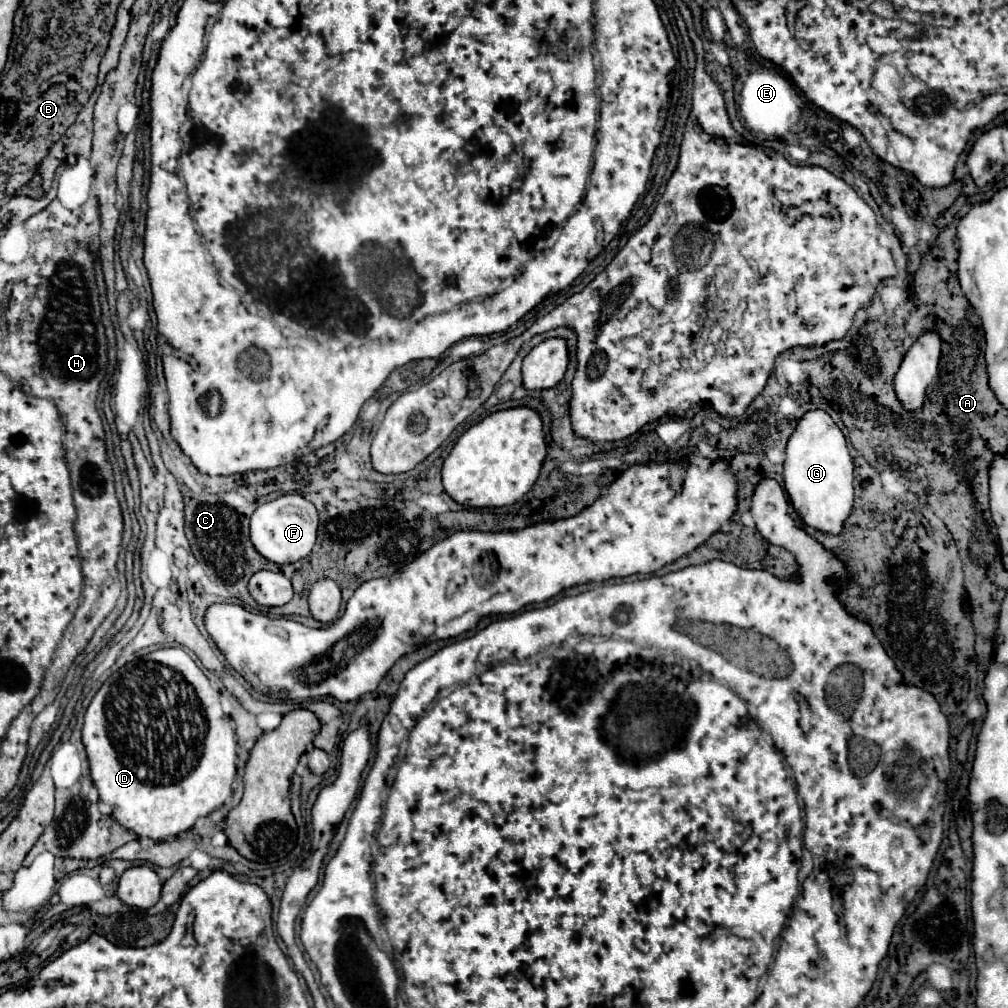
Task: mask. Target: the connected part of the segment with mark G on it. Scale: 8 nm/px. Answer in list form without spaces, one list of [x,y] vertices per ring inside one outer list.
[[[811,410],[799,420],[787,442],[783,482],[797,516],[807,526],[831,536],[841,534],[853,508],[853,460],[843,432],[827,412]]]

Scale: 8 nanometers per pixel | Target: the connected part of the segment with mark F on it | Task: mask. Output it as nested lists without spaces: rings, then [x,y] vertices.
[[[285,494],[285,496],[279,496],[277,500],[271,500],[259,506],[253,512],[251,542],[263,558],[283,566],[283,564],[291,564],[305,558],[313,550],[317,526],[319,526],[317,508],[299,494]]]

